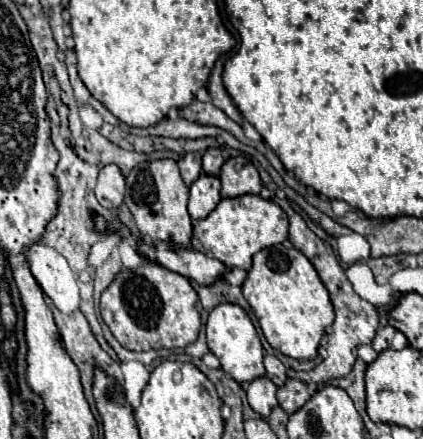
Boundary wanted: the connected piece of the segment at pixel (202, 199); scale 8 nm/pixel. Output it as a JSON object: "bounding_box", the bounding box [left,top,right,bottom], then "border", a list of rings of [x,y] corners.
{"bounding_box":[188,174,222,220],"border":[[[202,174],[194,186],[190,186],[190,202],[188,212],[194,220],[204,220],[222,200],[220,196],[220,180]]]}

